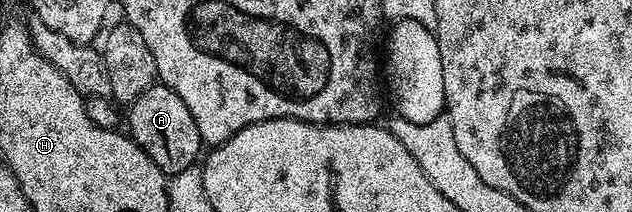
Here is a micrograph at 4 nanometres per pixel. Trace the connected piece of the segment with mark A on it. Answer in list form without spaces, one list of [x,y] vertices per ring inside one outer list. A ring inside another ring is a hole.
[[[155,84],[149,86],[135,102],[129,103],[130,130],[129,137],[162,169],[162,173],[173,176],[184,172],[199,160],[198,153],[204,150],[200,136],[200,128],[196,128],[196,120],[192,112],[184,105],[184,100],[176,96],[176,92],[167,86]]]

